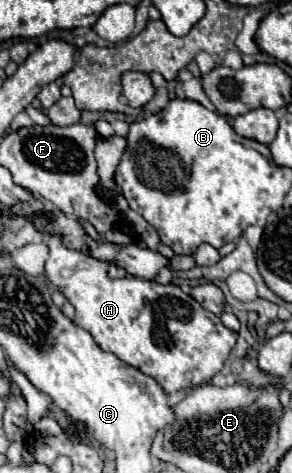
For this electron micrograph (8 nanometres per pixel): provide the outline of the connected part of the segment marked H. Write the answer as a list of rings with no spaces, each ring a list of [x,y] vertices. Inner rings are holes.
[[[51,236],[47,246],[49,258],[45,272],[49,284],[61,290],[75,306],[77,326],[85,328],[101,350],[147,372],[163,384],[167,394],[207,384],[221,372],[237,334],[225,328],[215,314],[207,312],[177,284],[157,284],[135,276],[111,280],[107,276],[109,264],[89,258],[83,252],[67,250],[59,236]]]

